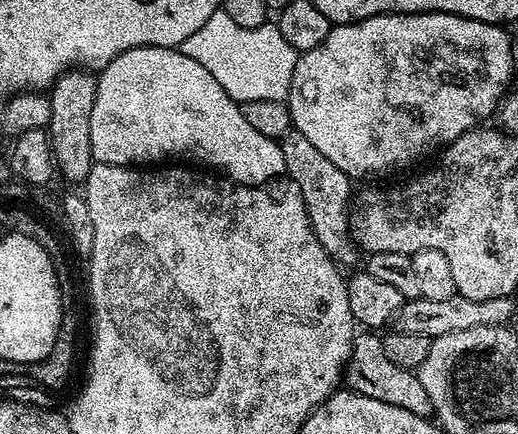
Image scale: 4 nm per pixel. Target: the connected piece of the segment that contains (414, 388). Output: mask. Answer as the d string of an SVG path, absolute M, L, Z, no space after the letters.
M365 330L354 335L353 349L345 363L343 380L350 392L358 392L367 398L379 398L379 402L411 410L411 414L419 414L426 418L433 416L431 397L427 395L427 390L423 390L423 382L419 382L416 371L395 366L395 362L391 362L391 358L383 354L381 336L372 331Z

